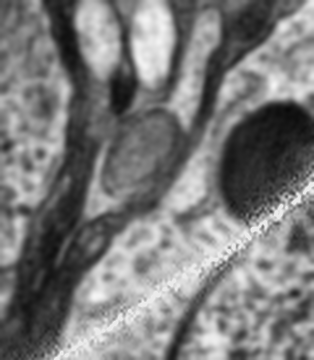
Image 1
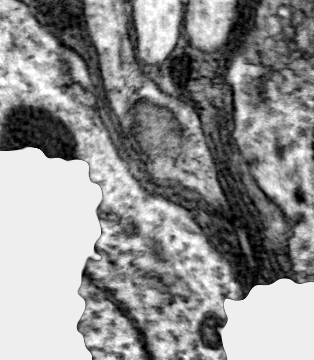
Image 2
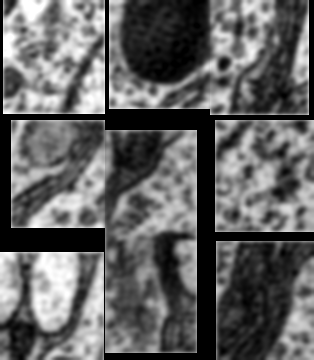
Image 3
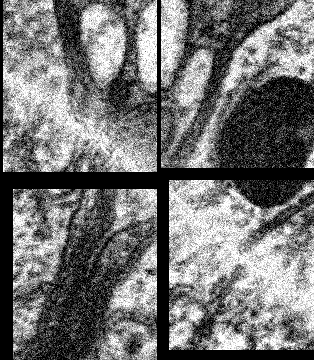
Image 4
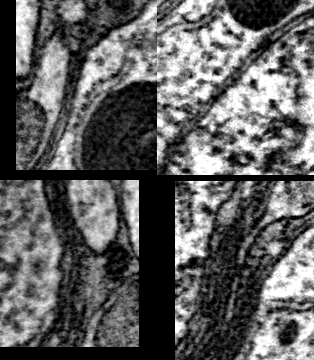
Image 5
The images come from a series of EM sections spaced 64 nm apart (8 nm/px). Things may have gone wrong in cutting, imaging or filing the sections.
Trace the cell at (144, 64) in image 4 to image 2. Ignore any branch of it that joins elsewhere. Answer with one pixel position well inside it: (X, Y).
(157, 9)

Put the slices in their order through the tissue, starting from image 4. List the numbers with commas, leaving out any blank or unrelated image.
4, 5, 1, 3, 2

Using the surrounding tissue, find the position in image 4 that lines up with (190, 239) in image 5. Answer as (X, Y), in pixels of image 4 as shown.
(43, 249)

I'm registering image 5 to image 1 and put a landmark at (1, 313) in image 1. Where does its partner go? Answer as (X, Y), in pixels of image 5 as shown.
(186, 309)

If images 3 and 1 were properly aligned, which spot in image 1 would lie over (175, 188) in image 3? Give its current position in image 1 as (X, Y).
(283, 60)

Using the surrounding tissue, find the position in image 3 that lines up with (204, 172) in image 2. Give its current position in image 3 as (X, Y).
(304, 52)

